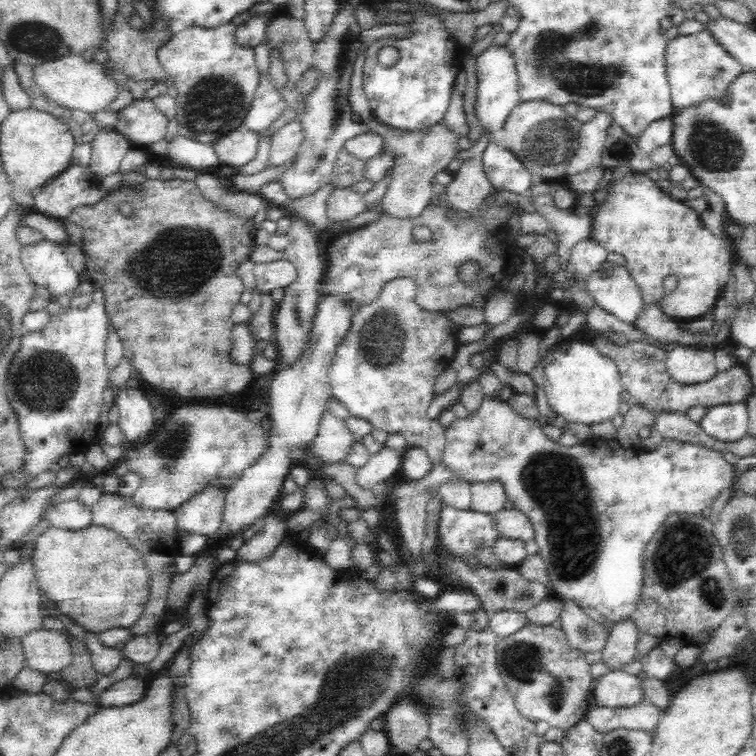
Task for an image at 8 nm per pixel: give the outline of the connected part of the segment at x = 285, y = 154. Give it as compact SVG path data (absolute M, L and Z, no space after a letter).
M298 119L279 128L270 138L267 166L280 166L294 157L304 140L304 133Z

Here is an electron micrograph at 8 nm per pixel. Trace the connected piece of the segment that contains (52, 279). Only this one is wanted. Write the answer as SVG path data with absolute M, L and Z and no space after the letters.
M49 240L22 247L21 261L32 282L53 296L70 294L78 284L78 273L68 265L64 245Z

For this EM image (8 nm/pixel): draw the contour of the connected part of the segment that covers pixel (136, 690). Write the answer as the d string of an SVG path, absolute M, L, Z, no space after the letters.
M131 675L120 682L111 684L99 694L102 707L124 706L144 698L148 678L140 679Z

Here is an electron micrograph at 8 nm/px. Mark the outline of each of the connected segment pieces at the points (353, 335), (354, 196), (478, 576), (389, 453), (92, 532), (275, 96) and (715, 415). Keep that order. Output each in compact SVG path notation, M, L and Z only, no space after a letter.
M410 277L395 278L387 282L382 292L372 302L354 311L350 329L336 348L334 359L328 372L328 383L332 397L348 409L351 415L365 418L373 428L390 433L403 434L409 447L417 447L426 452L432 467L442 461L446 447L444 428L436 420L426 415L429 404L434 400L434 386L441 372L450 367L458 350L457 334L461 329L455 326L444 313L423 310L415 301L415 282Z
M349 187L334 189L327 198L326 214L334 222L352 220L360 212L366 210L366 202L362 193Z
M444 558L440 561L441 568L452 575L460 577L461 582L465 583L473 594L479 599L482 609L489 615L499 610L516 610L526 612L532 606L539 604L542 600L553 596L551 585L544 585L538 581L528 581L518 566L503 566L498 570L492 570L489 567L478 567L474 569L466 563L456 558Z
M384 446L377 454L371 456L364 467L357 468L356 484L364 490L372 491L378 482L389 480L401 468L402 455L403 452Z
M91 524L80 530L66 530L50 527L36 538L33 549L33 567L41 593L53 601L63 616L74 620L83 629L99 633L114 627L132 626L144 610L150 598L149 576L143 556L128 546L114 530Z
M269 74L260 76L256 94L242 126L256 131L266 130L286 109L280 90L274 88Z
M745 401L707 407L700 425L719 441L747 442L748 411Z

